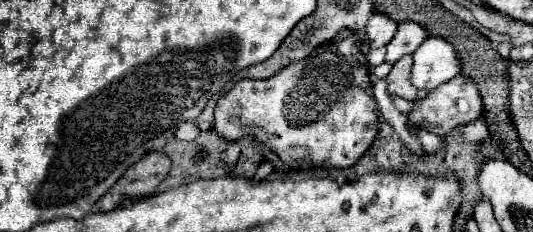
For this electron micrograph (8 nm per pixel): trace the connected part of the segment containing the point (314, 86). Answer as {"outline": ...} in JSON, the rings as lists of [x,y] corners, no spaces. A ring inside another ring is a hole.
{"outline":[[[322,51],[320,55],[310,55],[302,61],[296,61],[284,67],[280,73],[270,79],[242,79],[236,83],[214,109],[214,129],[226,141],[238,141],[242,137],[252,137],[264,143],[274,151],[290,169],[348,169],[352,167],[364,151],[372,145],[378,127],[376,127],[376,101],[370,93],[354,85],[352,65],[334,51]]]}

